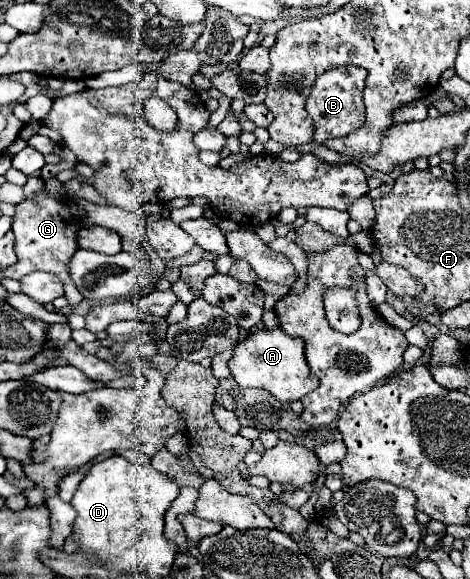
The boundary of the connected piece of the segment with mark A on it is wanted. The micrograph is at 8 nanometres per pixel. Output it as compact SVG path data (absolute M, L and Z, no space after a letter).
M280 327L268 331L254 331L250 337L238 343L230 365L230 373L240 387L258 387L270 391L278 401L292 403L318 387L318 377L310 371L304 357L304 341L284 333Z

